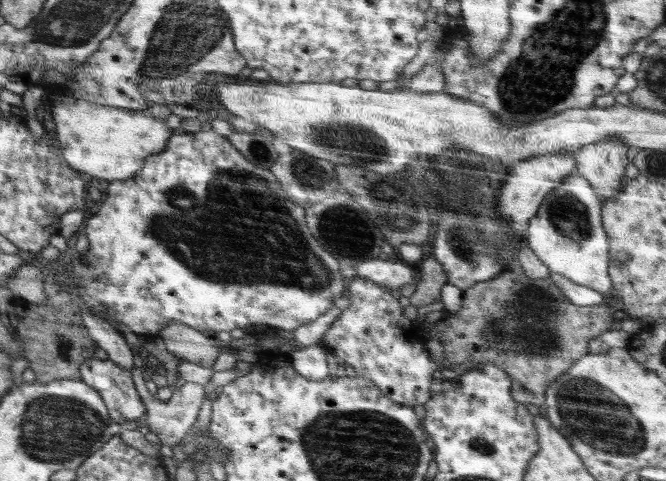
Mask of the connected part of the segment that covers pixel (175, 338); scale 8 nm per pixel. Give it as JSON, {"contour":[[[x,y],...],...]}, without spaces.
{"contour":[[[170,322],[160,330],[158,336],[168,352],[204,368],[211,368],[219,356],[219,350],[213,339],[206,338],[199,330],[182,322]]]}

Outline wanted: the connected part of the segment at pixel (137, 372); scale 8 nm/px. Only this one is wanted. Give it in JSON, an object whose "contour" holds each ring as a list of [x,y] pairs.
{"contour":[[[134,366],[130,372],[145,407],[145,418],[149,431],[157,434],[162,445],[166,444],[166,446],[172,448],[179,446],[181,439],[189,434],[190,428],[197,421],[197,416],[205,399],[206,388],[204,385],[198,383],[185,383],[180,389],[173,390],[173,396],[170,400],[163,402],[148,392],[144,384],[144,378],[146,376],[144,370]]]}

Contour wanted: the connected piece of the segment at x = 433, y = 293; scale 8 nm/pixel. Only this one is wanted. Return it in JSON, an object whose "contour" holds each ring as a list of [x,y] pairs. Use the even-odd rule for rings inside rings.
{"contour":[[[430,256],[421,262],[417,271],[419,278],[416,290],[409,298],[411,304],[417,307],[424,307],[440,300],[443,286],[447,284],[446,272],[444,272],[442,264],[436,258]]]}

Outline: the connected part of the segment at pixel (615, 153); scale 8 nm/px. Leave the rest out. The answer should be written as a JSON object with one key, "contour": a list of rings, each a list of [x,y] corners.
{"contour":[[[600,140],[574,151],[577,172],[592,185],[600,200],[618,195],[624,186],[628,148],[624,141]]]}

